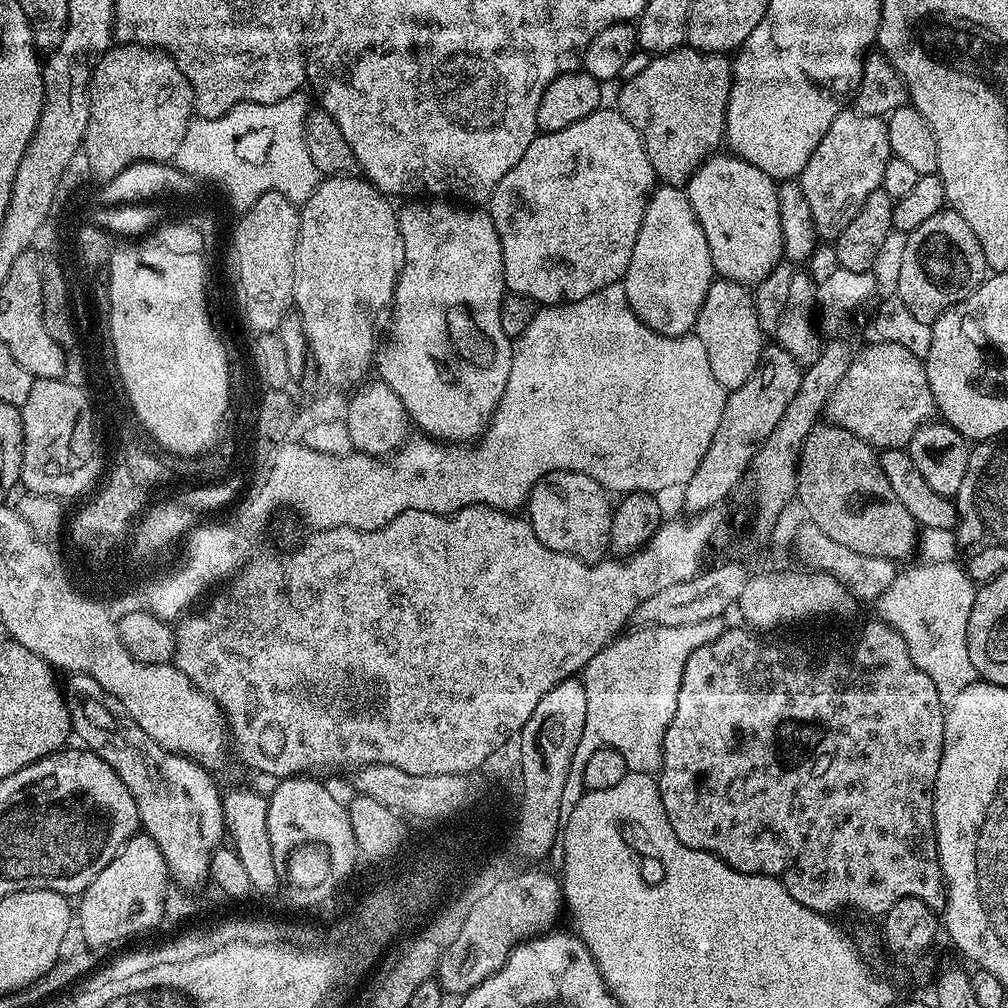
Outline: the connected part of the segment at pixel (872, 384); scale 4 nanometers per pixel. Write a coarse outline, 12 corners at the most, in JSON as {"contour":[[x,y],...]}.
{"contour":[[873,342],[830,394],[827,423],[907,449],[937,415],[924,361]]}

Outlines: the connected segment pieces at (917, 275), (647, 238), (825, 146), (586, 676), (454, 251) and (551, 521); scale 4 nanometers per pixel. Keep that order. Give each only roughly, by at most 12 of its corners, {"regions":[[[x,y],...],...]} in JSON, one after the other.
{"regions":[[[966,218],[907,233],[894,292],[933,324],[989,275]],[[680,186],[657,187],[622,281],[658,334],[696,327],[713,279]],[[845,110],[799,174],[832,242],[880,187],[888,125]],[[721,617],[637,627],[584,668],[586,726],[562,813],[590,754],[659,773],[690,654]],[[487,211],[398,212],[379,379],[421,433],[476,442],[510,378]],[[551,472],[526,519],[580,560],[610,552],[613,501],[594,478]]]}

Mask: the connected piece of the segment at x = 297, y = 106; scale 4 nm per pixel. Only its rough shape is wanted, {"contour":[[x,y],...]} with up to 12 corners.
{"contour":[[304,94],[193,119],[174,164],[239,205],[302,206],[318,173]]}

